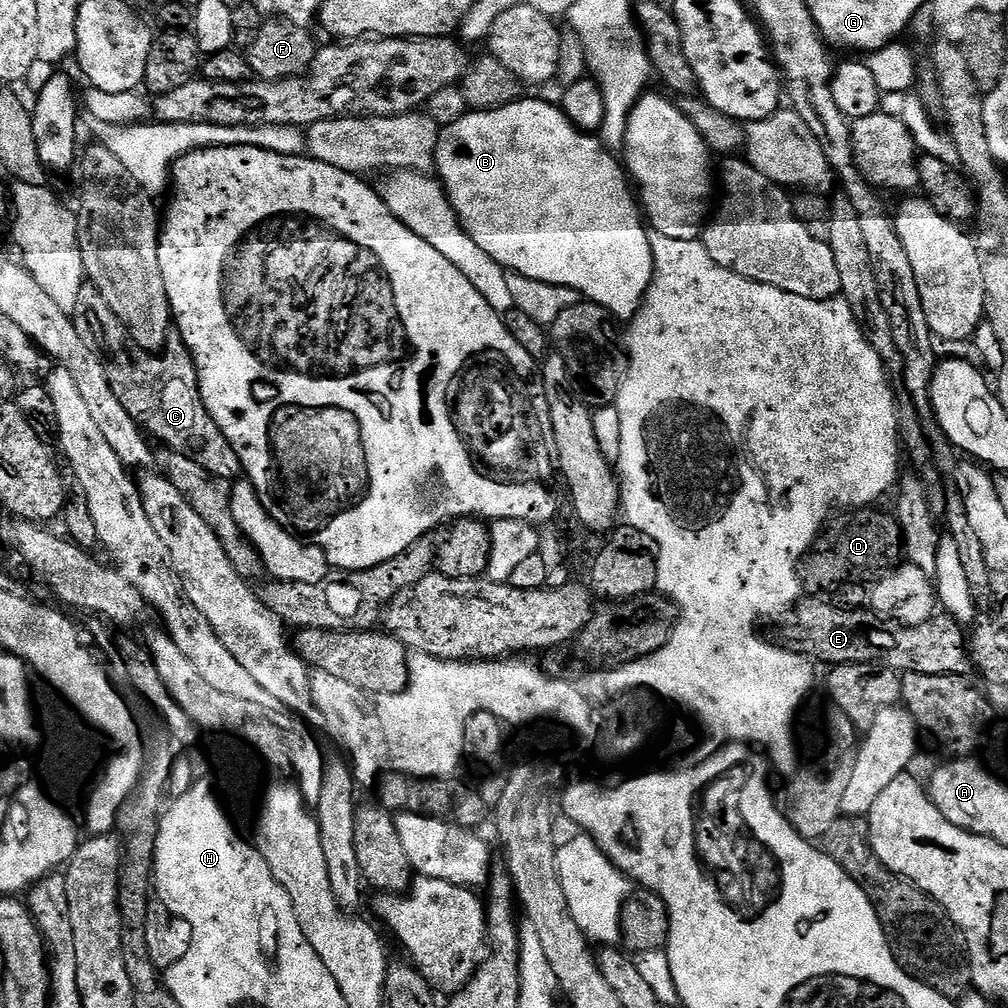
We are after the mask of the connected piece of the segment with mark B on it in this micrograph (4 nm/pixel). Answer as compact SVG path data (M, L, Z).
M521 98L504 108L489 108L487 112L469 110L458 122L447 125L440 133L440 141L436 147L435 171L438 179L444 185L444 193L460 224L498 262L509 272L517 272L526 278L534 278L538 282L550 282L558 286L570 286L570 290L578 290L585 301L602 306L608 311L613 321L631 322L644 300L646 290L652 281L652 251L650 250L649 229L646 227L645 217L642 215L641 205L634 195L633 185L622 167L621 161L616 160L611 151L605 147L603 141L591 132L585 132L572 124L570 118L560 106L555 103L547 104L544 100L528 100Z

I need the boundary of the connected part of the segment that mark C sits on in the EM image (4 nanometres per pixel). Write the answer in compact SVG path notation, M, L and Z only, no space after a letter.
M85 282L82 290L78 290L78 306L74 306L70 315L78 337L104 361L106 377L118 401L149 437L157 436L163 447L194 458L198 466L224 480L232 482L241 475L240 459L234 454L234 446L230 446L226 434L222 434L218 422L210 418L202 402L200 375L184 343L176 338L169 339L161 356L151 356L147 347L134 343L114 310L106 306L106 298L102 298L91 282Z

